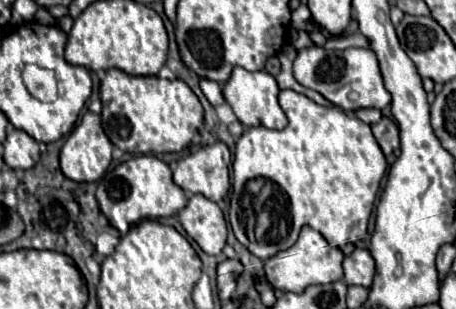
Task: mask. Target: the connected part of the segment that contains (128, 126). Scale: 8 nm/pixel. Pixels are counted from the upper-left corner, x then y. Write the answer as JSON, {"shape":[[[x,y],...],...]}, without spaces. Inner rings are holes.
{"shape":[[[109,69],[101,81],[99,98],[103,101],[101,125],[109,141],[125,153],[179,153],[203,125],[203,107],[197,95],[181,79],[131,77],[119,69]]]}

